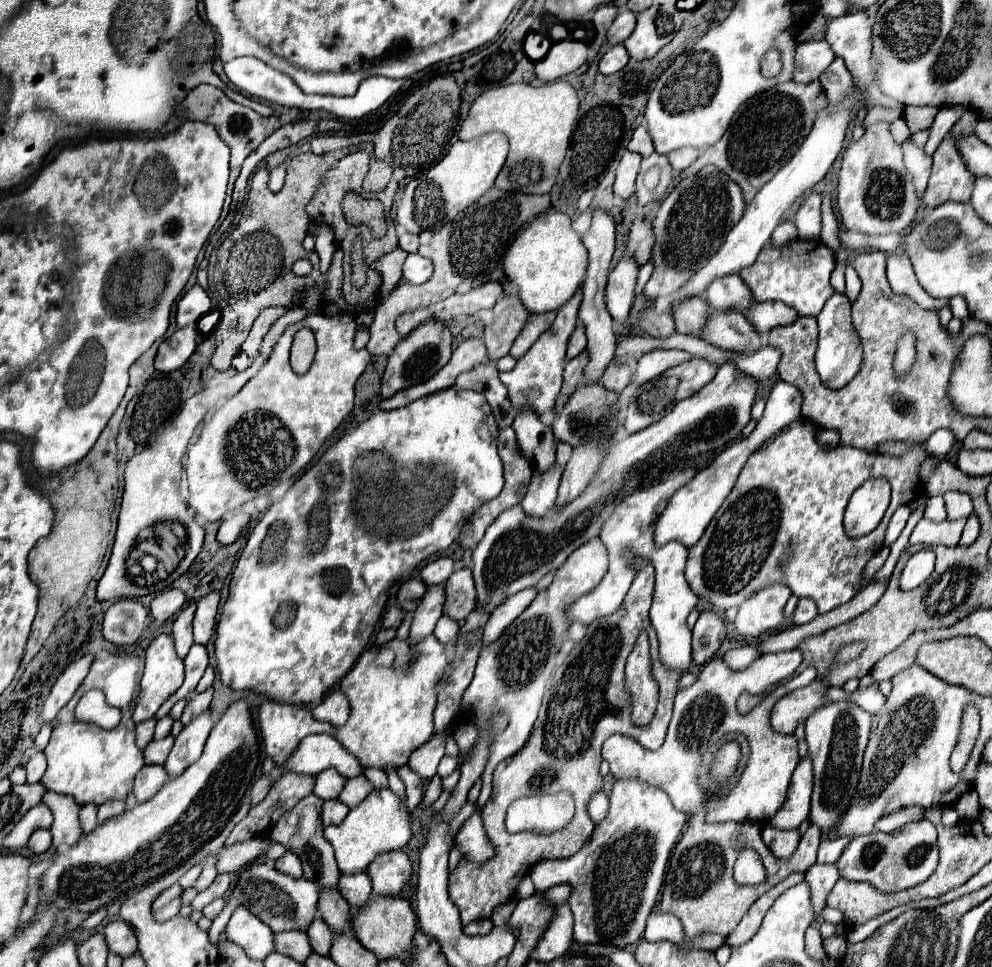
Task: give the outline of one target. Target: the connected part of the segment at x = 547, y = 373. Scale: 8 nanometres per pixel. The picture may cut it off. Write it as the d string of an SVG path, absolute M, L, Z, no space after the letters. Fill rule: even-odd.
M579 290L559 312L557 318L553 322L553 326L533 344L533 348L517 360L517 366L507 372L501 374L501 382L509 388L509 398L515 406L515 410L535 410L535 414L545 414L549 410L553 410L555 400L559 396L561 390L561 382L563 382L563 368L567 362L567 340L571 336L571 330L577 326L577 312L581 306L581 298L583 292Z

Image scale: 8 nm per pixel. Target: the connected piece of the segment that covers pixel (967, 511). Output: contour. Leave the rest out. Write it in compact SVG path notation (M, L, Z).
M945 492L945 508L947 508L947 520L957 518L969 518L973 514L973 502L963 492Z

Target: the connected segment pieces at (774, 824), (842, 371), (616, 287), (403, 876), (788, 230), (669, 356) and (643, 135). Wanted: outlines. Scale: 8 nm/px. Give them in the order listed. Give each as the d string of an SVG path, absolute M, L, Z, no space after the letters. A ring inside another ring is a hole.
M805 758L793 772L787 800L767 822L767 826L777 830L791 830L799 828L805 820L809 820L809 802L811 802L811 788L813 788L813 766L811 760Z
M833 294L825 302L817 320L819 320L819 348L815 354L817 372L829 388L837 390L843 388L847 382L851 382L861 368L861 342L851 322L851 302L847 300L845 294Z
M625 254L609 274L607 288L605 288L605 302L611 318L617 320L619 324L627 320L629 310L633 306L637 272L639 272L639 266L629 254Z
M403 850L381 854L367 868L373 882L373 894L377 896L399 896L405 884L411 880L413 864Z
M781 223L776 228L771 237L771 243L776 246L782 246L798 238L798 231L793 223Z
M665 348L651 350L637 364L635 384L649 382L649 380L661 376L665 370L669 370L669 368L673 368L685 360L691 360L691 356L683 350L665 350Z
M637 126L635 128L635 132L633 132L633 136L631 136L629 144L627 144L627 150L629 152L637 152L643 158L647 158L647 156L651 156L655 152L653 150L653 140L651 140L651 136L649 136L645 126Z

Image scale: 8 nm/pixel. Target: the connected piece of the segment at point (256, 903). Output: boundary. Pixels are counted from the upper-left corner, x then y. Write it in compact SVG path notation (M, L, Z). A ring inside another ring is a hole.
M251 864L245 872L241 872L237 886L233 890L233 898L253 912L259 920L263 920L275 934L301 930L307 932L311 920L317 916L317 902L319 902L319 888L305 878L291 878L277 872L271 864Z

